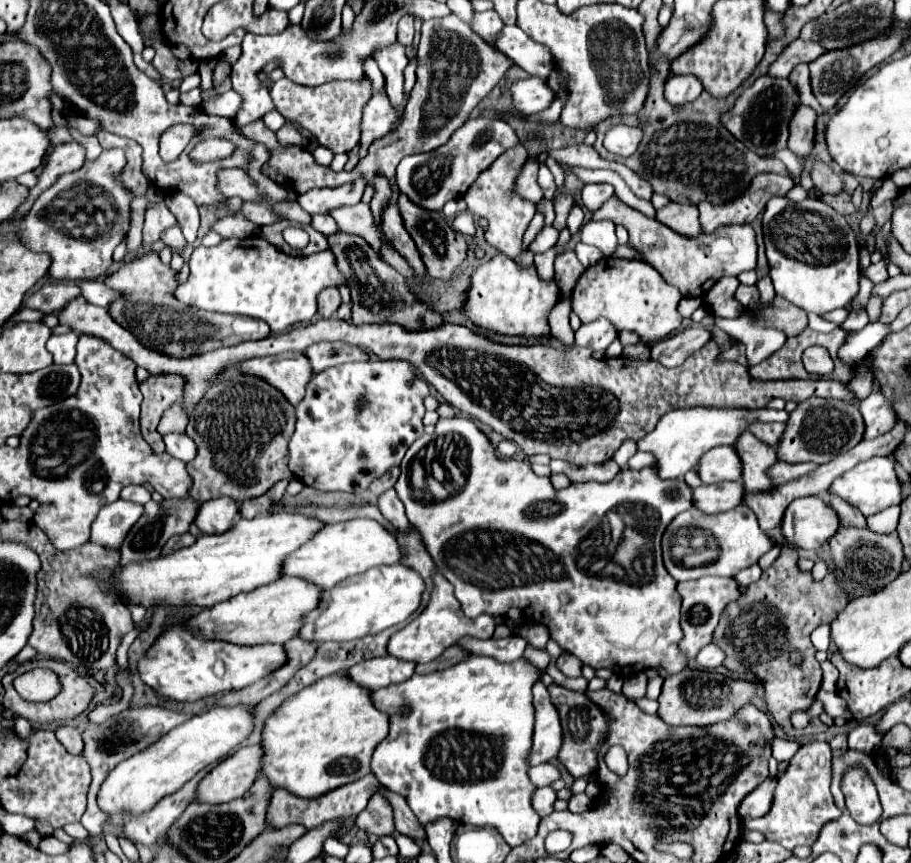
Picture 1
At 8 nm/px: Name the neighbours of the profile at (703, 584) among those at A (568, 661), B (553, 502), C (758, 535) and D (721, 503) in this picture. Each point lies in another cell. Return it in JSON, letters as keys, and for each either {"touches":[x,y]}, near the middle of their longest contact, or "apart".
{"A":"apart","B":{"touches":[680,623]},"C":{"touches":[707,575]},"D":"apart"}

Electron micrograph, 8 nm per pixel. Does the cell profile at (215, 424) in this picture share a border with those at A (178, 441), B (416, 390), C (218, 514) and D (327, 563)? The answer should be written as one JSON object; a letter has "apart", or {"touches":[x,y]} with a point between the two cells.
{"A":{"touches":[196,447]},"B":{"touches":[289,440]},"C":{"touches":[222,496]},"D":"apart"}

